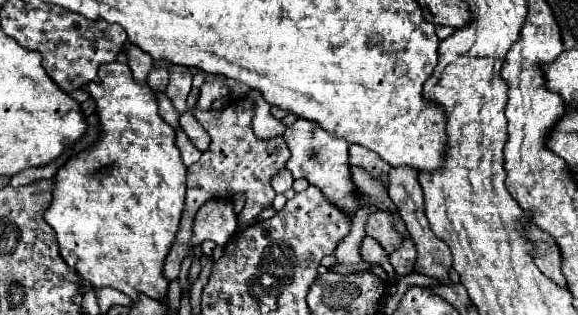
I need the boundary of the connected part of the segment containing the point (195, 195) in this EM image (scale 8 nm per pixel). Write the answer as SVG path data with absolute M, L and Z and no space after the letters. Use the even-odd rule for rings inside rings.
M236 99L232 105L220 109L220 111L198 111L194 109L194 117L198 123L208 131L212 137L208 151L202 153L200 161L194 163L188 169L188 193L186 193L186 207L180 223L180 231L176 235L176 245L168 253L168 261L164 265L164 275L172 281L180 273L180 263L188 255L188 247L192 241L192 227L194 227L194 215L196 211L218 193L224 197L242 193L246 195L246 205L238 215L240 225L252 225L258 215L272 205L276 191L272 189L270 181L272 177L282 171L290 159L290 151L286 147L284 137L272 137L272 139L258 139L252 129L252 115L250 115L250 99Z

